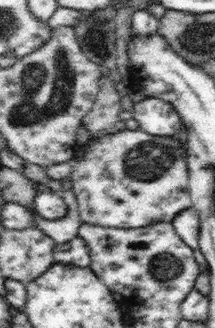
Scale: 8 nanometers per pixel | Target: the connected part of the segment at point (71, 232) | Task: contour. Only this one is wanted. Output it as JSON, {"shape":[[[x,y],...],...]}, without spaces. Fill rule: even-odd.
{"shape":[[[62,188],[61,190],[56,190],[55,193],[61,196],[65,204],[67,204],[67,216],[65,218],[52,222],[47,219],[42,219],[34,208],[27,207],[27,209],[33,213],[33,217],[35,217],[33,224],[37,226],[37,228],[41,229],[45,235],[55,240],[55,243],[65,244],[65,242],[77,238],[82,219],[80,218],[78,202],[72,188],[68,190]]]}

